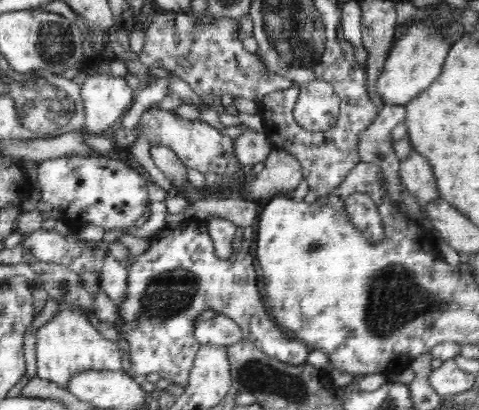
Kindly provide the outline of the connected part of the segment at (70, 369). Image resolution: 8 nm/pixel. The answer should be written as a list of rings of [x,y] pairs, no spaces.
[[[61,304],[60,311],[50,322],[40,326],[37,334],[37,377],[58,384],[65,388],[72,382],[74,374],[86,370],[120,371],[122,369],[122,354],[117,343],[106,340],[92,326],[82,310],[70,304]]]

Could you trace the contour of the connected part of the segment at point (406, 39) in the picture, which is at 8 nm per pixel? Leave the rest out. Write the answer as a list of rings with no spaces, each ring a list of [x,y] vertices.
[[[427,21],[412,25],[407,29],[406,34],[393,44],[374,91],[378,91],[384,105],[409,104],[440,76],[450,49],[450,43]]]

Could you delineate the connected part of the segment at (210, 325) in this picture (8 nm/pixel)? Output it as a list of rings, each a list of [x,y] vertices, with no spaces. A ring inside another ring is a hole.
[[[217,314],[207,322],[198,322],[195,325],[195,338],[198,343],[210,346],[230,347],[232,344],[244,340],[242,330],[234,320],[228,316]]]

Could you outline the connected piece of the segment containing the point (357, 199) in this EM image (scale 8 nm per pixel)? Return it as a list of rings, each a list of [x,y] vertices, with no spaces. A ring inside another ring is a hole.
[[[354,193],[346,198],[346,211],[350,222],[364,235],[367,241],[377,244],[383,239],[384,227],[375,197],[364,193]]]

